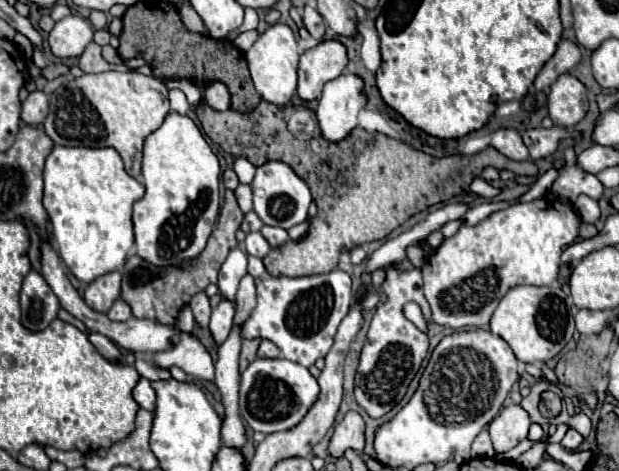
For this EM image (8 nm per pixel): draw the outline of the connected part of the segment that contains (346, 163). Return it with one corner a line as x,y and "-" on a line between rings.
204,100
196,104
196,116
206,136
234,156
248,158
254,166
268,160
282,160
306,180
312,198
318,206
316,218
310,222
308,234
302,240
302,266
284,266
282,250
272,248
262,260
270,276
312,276
326,274
338,266
338,258
344,250
352,250
366,242
386,238
394,228
404,224
418,210
448,202
454,196
466,192
474,178
484,168
494,166
496,170
510,170
516,176
536,176
538,168
532,160
514,162
502,156
498,150
488,146
474,156
446,156
434,158
400,140
384,134
370,134
362,128
354,128
348,138
330,144
318,132
312,140
298,140
288,130
288,118
282,108
270,102
260,102
248,114
234,110
216,112

